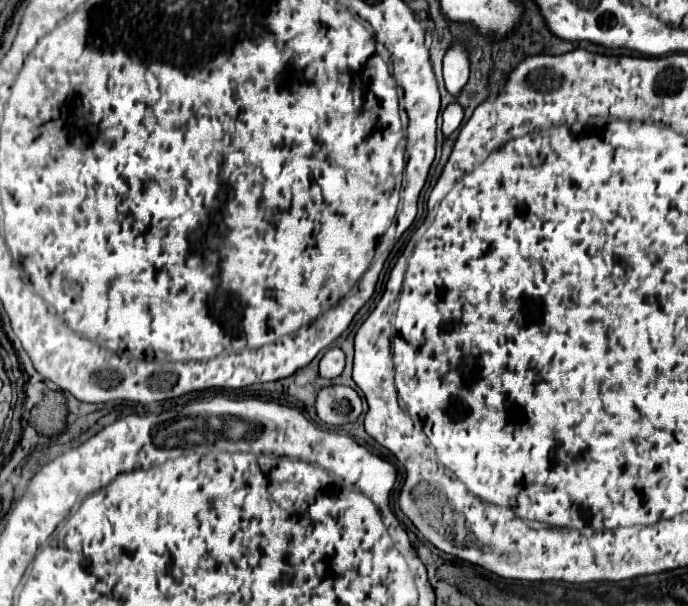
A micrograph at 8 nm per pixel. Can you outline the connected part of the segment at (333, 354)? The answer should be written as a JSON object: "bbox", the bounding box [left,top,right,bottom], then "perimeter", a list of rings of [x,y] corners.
{"bbox":[320,346,344,380],"perimeter":[[[338,346],[330,348],[320,360],[320,376],[332,380],[340,376],[342,370],[344,370],[344,352]]]}

